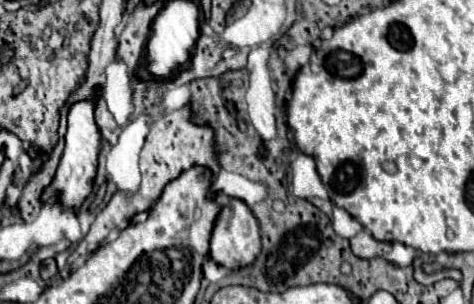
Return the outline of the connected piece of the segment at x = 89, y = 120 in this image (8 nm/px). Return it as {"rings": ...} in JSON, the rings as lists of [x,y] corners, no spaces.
{"rings":[[[97,96],[79,100],[69,108],[67,114],[67,134],[65,134],[65,150],[55,174],[55,180],[51,186],[43,192],[43,200],[51,198],[53,194],[59,196],[59,200],[69,208],[79,208],[83,200],[89,196],[97,172],[97,160],[101,152],[101,130],[95,122],[95,108],[97,108]]]}

